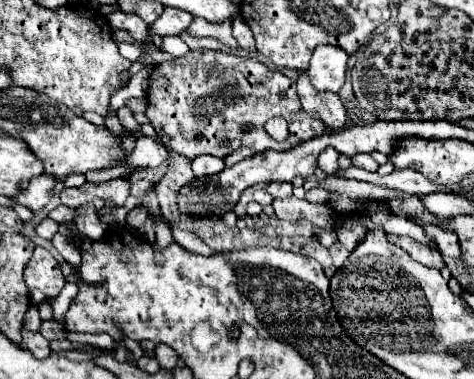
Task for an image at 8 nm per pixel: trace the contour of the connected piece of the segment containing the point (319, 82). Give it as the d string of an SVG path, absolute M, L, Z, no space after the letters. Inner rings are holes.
M316 47L310 59L310 67L306 69L310 83L318 91L340 91L346 77L346 61L348 55L342 53L340 47Z

